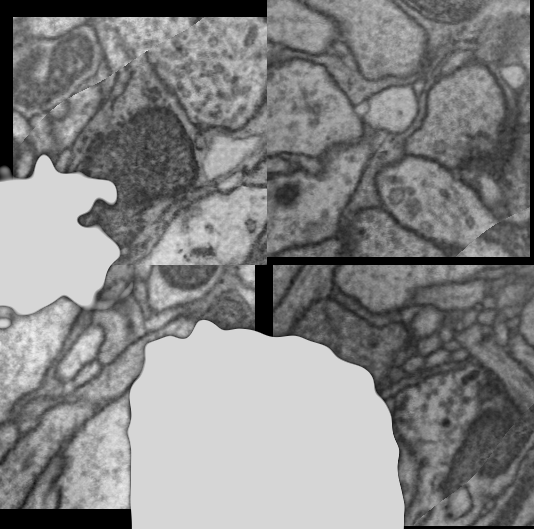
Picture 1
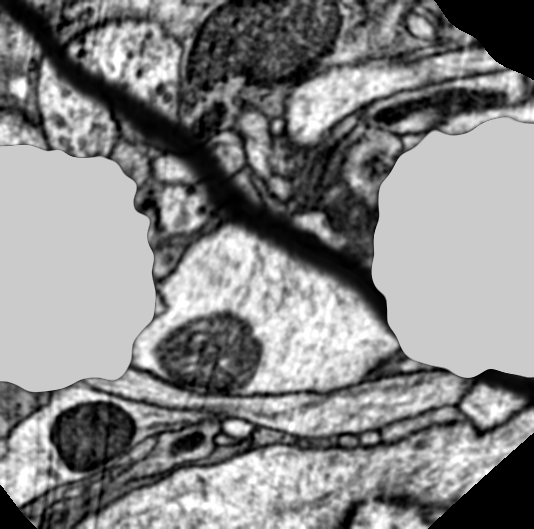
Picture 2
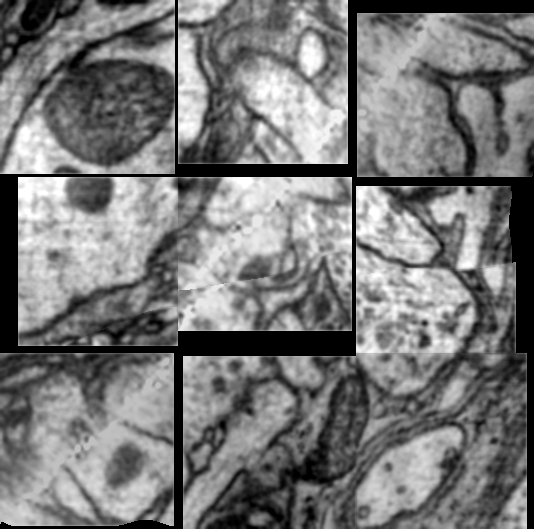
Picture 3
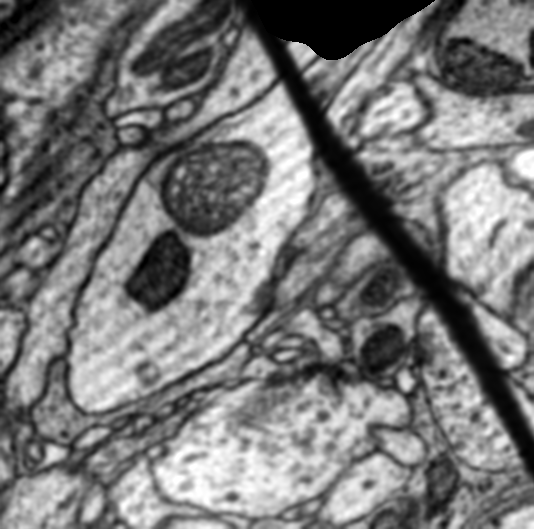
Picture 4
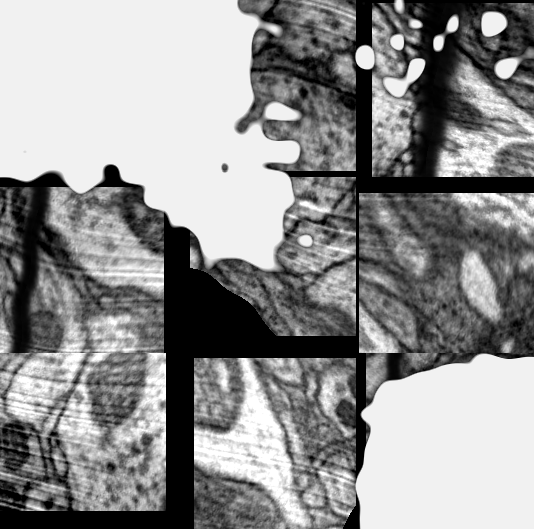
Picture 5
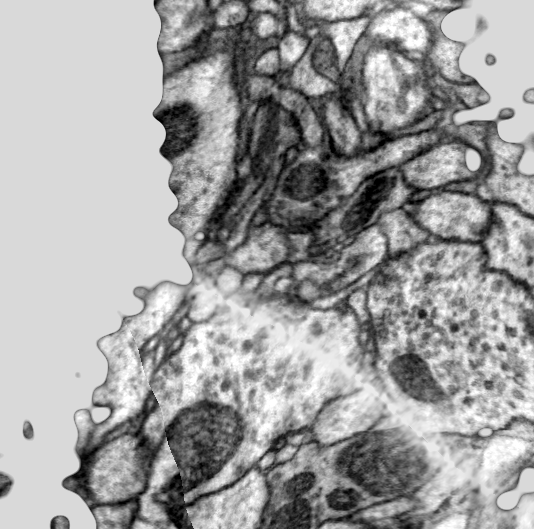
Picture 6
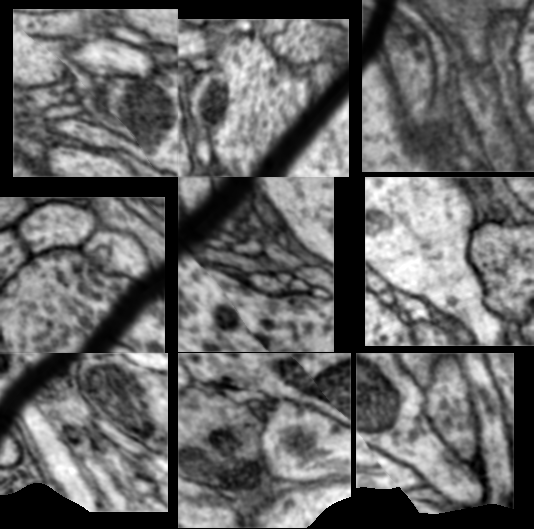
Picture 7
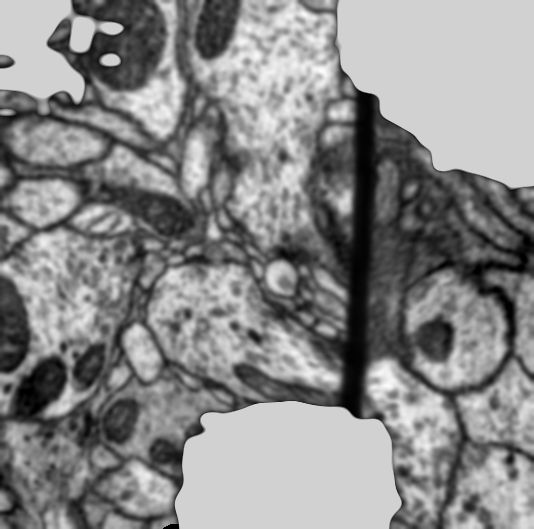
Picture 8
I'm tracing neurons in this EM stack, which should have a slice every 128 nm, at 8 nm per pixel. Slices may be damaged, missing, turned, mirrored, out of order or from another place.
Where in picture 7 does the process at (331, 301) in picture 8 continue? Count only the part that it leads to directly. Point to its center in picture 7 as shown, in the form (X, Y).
(278, 255)

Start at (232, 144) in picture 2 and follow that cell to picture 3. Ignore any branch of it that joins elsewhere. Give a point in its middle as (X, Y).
(254, 269)

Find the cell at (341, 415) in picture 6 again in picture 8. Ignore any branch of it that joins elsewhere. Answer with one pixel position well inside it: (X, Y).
(136, 345)

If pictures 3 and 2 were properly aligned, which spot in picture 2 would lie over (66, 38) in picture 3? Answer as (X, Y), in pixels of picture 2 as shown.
(184, 412)

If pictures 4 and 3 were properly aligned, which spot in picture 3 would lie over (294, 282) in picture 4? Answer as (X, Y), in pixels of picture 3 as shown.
(194, 197)

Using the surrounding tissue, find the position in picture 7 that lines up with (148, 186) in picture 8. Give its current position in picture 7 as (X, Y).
(133, 231)

